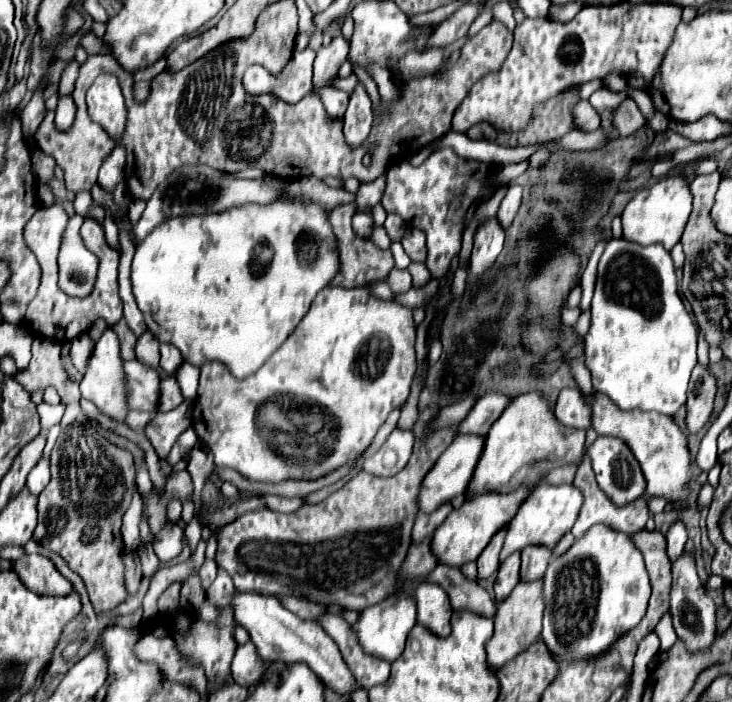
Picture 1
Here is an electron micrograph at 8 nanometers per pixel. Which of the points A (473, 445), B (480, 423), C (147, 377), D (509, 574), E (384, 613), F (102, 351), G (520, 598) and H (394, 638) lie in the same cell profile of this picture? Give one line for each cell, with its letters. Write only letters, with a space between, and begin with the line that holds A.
A
B
C
D
E H
F
G

